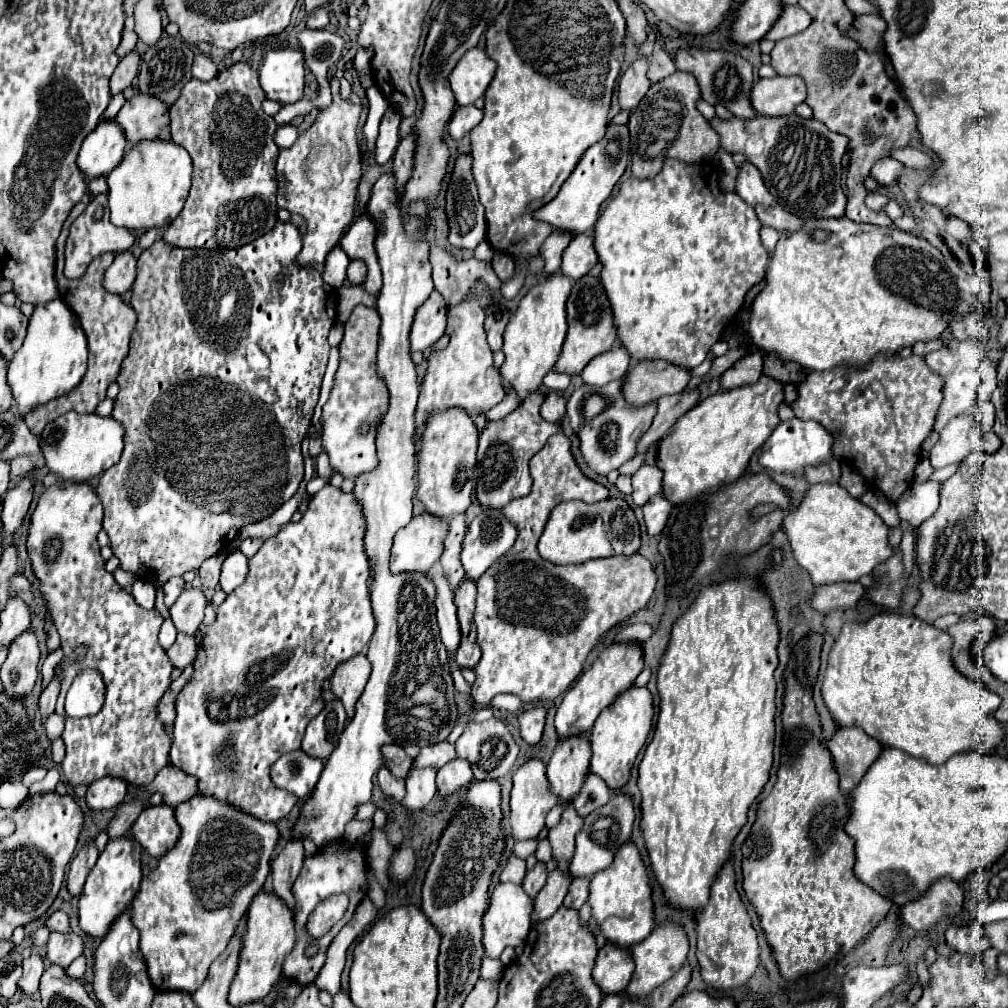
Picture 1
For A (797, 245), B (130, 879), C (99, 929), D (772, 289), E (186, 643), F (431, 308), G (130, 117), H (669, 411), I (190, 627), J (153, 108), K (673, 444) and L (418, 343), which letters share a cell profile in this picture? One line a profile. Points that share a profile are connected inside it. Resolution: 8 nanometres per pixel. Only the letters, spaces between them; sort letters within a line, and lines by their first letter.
A D
B C
E
F L
G J
H
I
K

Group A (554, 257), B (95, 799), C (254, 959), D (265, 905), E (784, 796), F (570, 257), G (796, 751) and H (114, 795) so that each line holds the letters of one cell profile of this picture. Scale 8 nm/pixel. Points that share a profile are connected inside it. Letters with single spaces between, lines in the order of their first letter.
A
B H
C D
E G
F

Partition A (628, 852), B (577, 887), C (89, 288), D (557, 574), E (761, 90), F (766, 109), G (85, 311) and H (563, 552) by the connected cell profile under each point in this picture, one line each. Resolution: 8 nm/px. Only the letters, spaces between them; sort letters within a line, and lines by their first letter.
A
B
C G
D
E F
H

